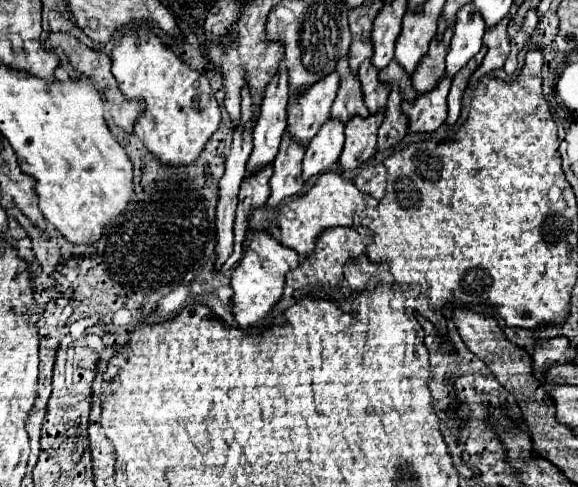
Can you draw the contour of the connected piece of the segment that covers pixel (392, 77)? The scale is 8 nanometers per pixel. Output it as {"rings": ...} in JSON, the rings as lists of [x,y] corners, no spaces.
{"rings":[[[392,61],[384,71],[380,71],[380,81],[386,83],[386,85],[398,87],[406,101],[412,103],[416,99],[416,91],[412,91],[412,83],[410,83],[408,73],[396,61]]]}

